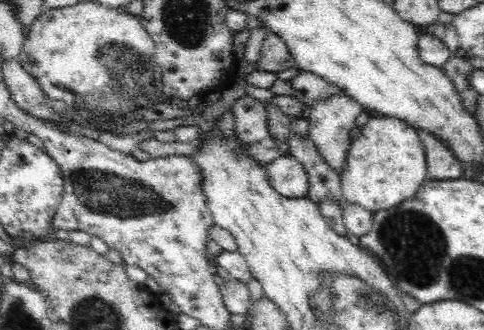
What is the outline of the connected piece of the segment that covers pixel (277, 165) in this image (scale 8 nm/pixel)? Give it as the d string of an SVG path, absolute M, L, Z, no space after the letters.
M281 156L267 164L267 177L275 191L285 198L303 198L310 190L303 164L293 156Z

